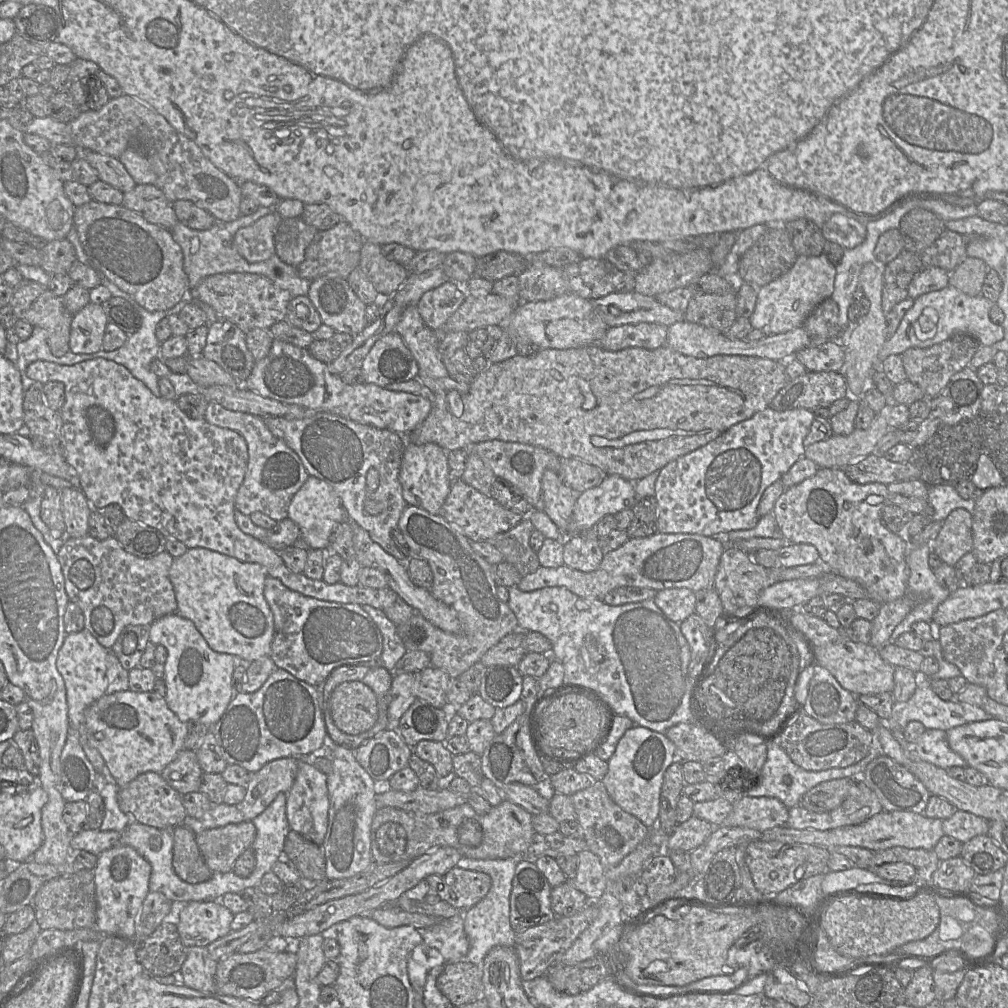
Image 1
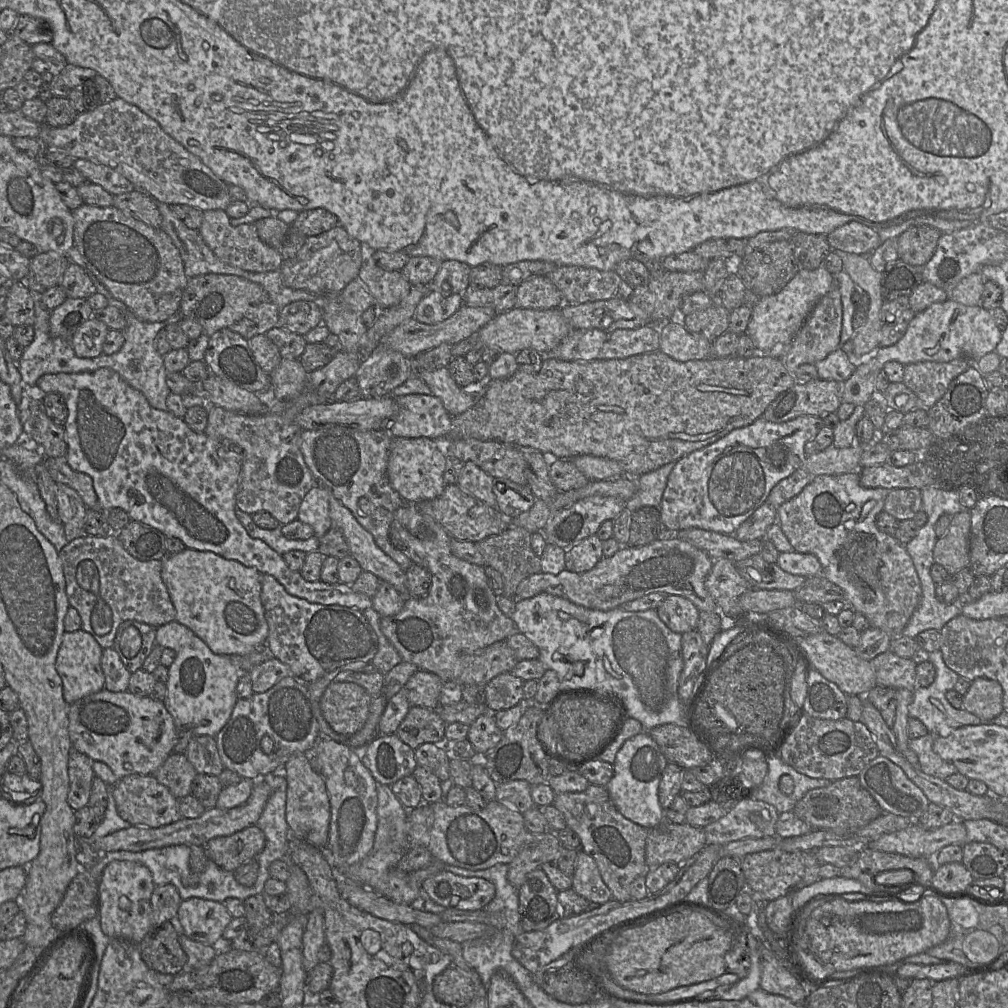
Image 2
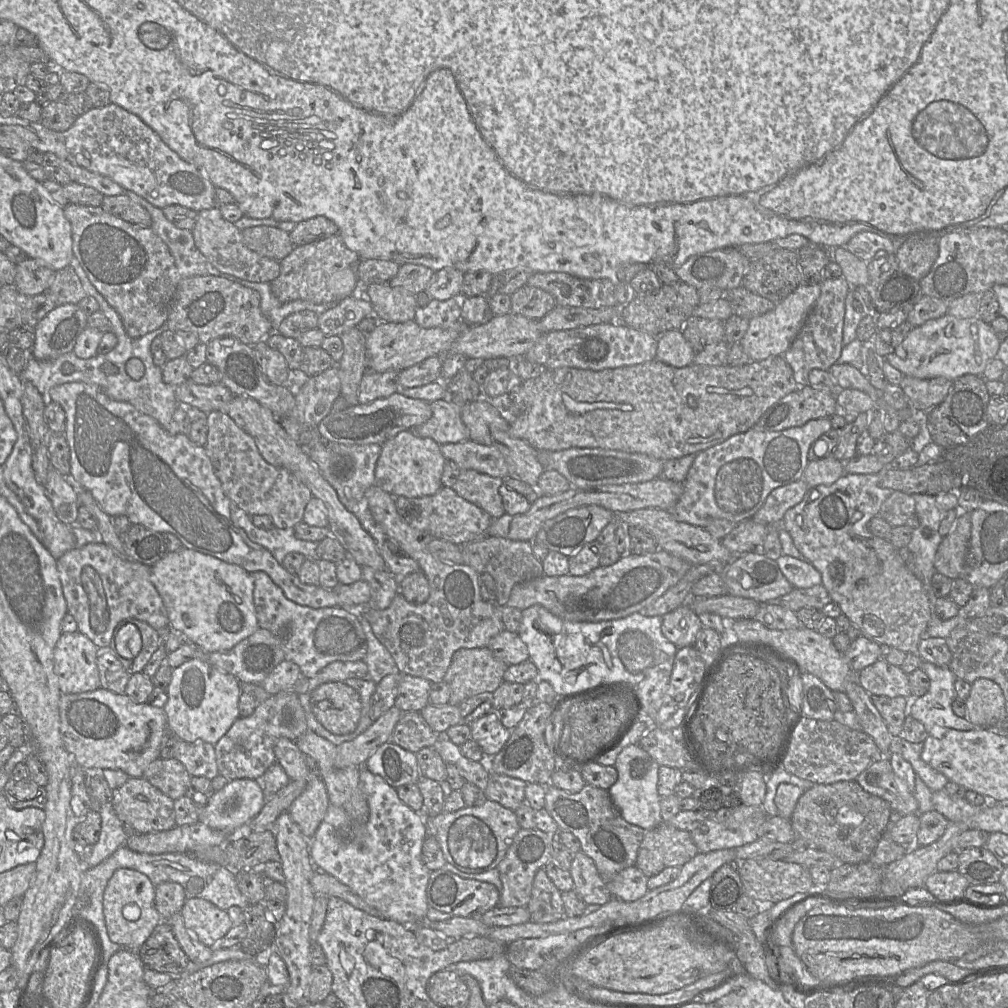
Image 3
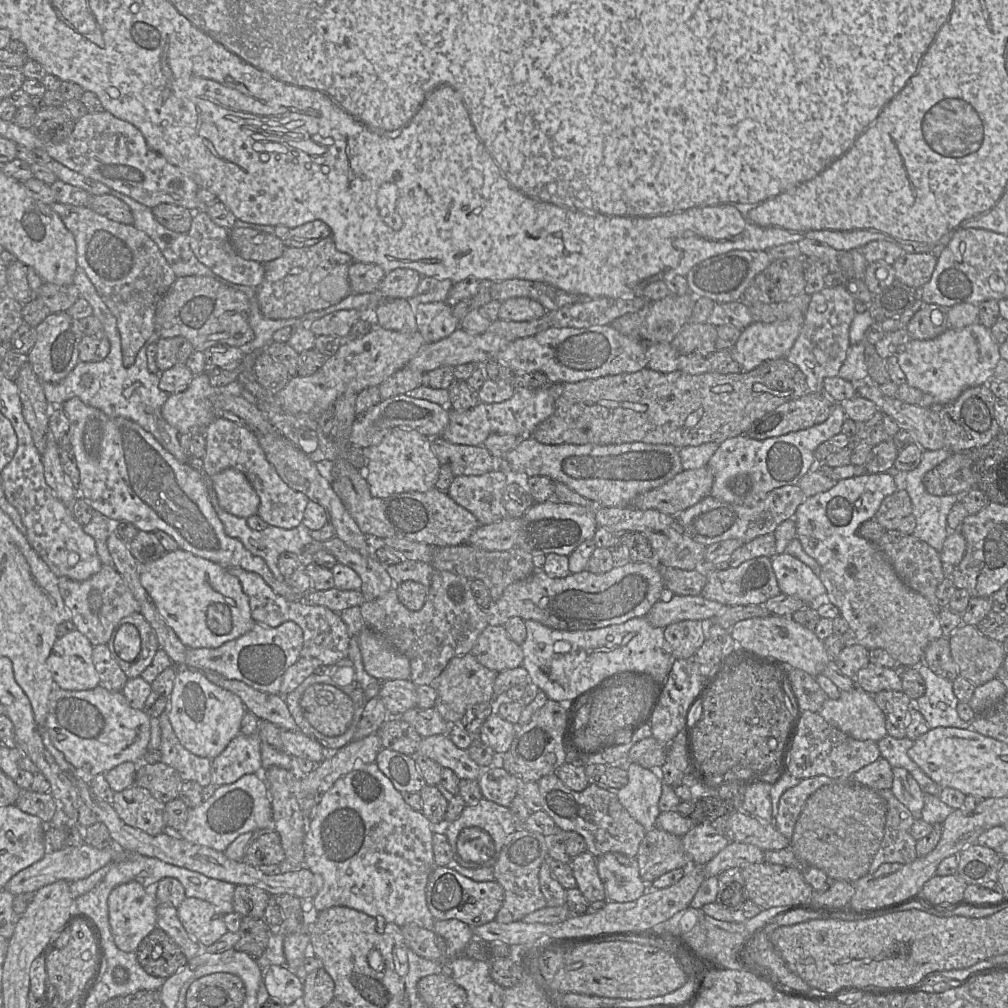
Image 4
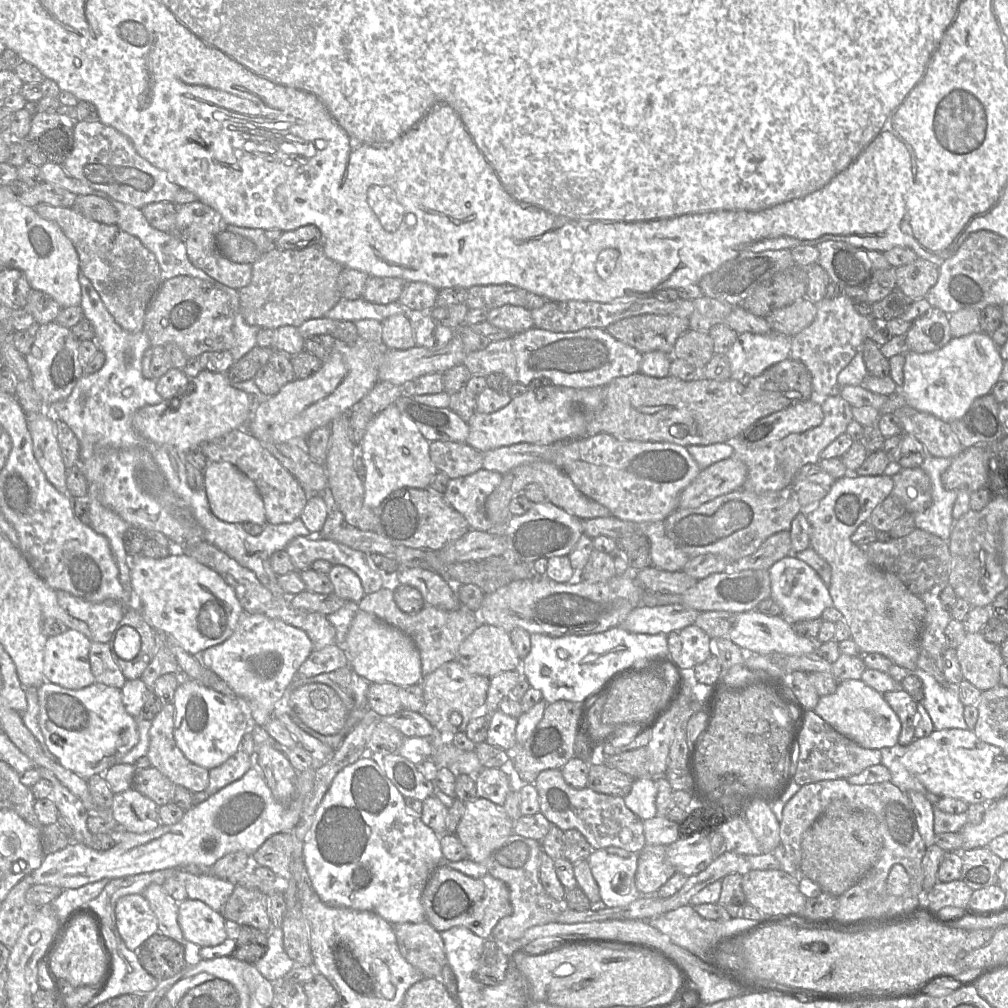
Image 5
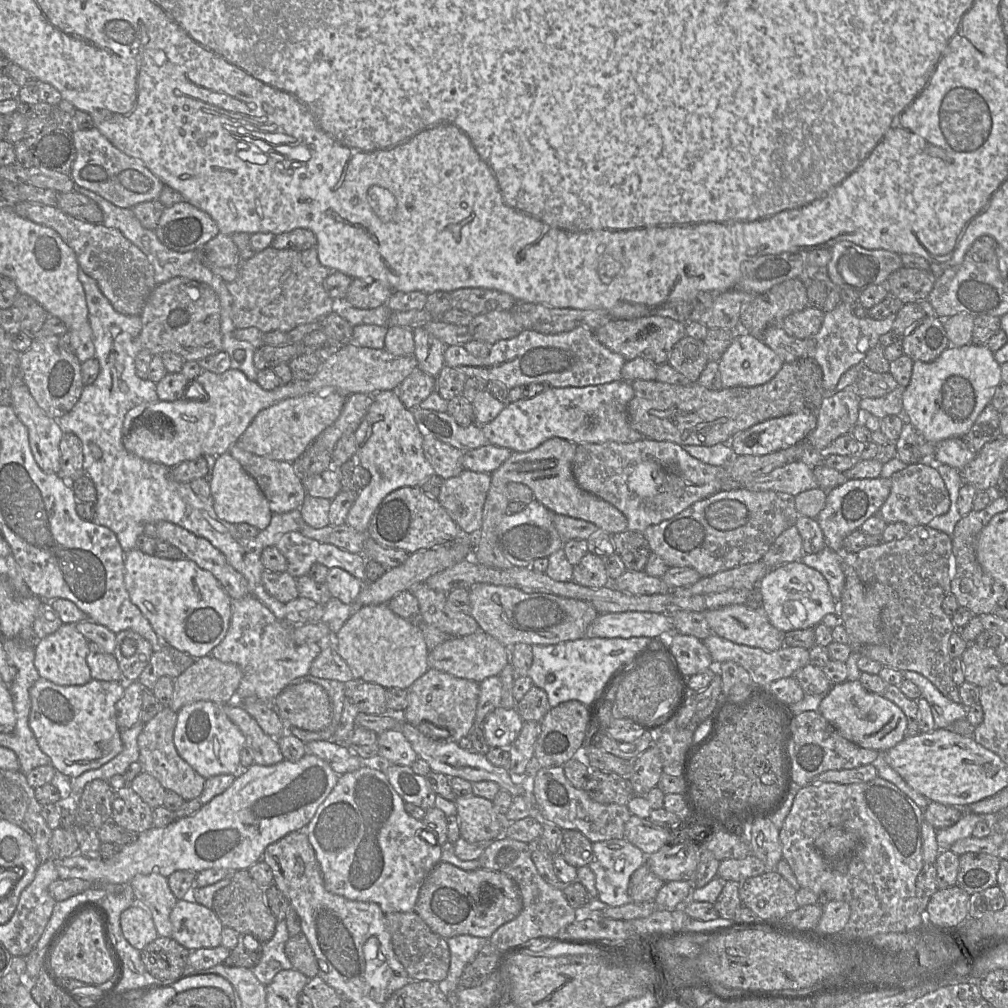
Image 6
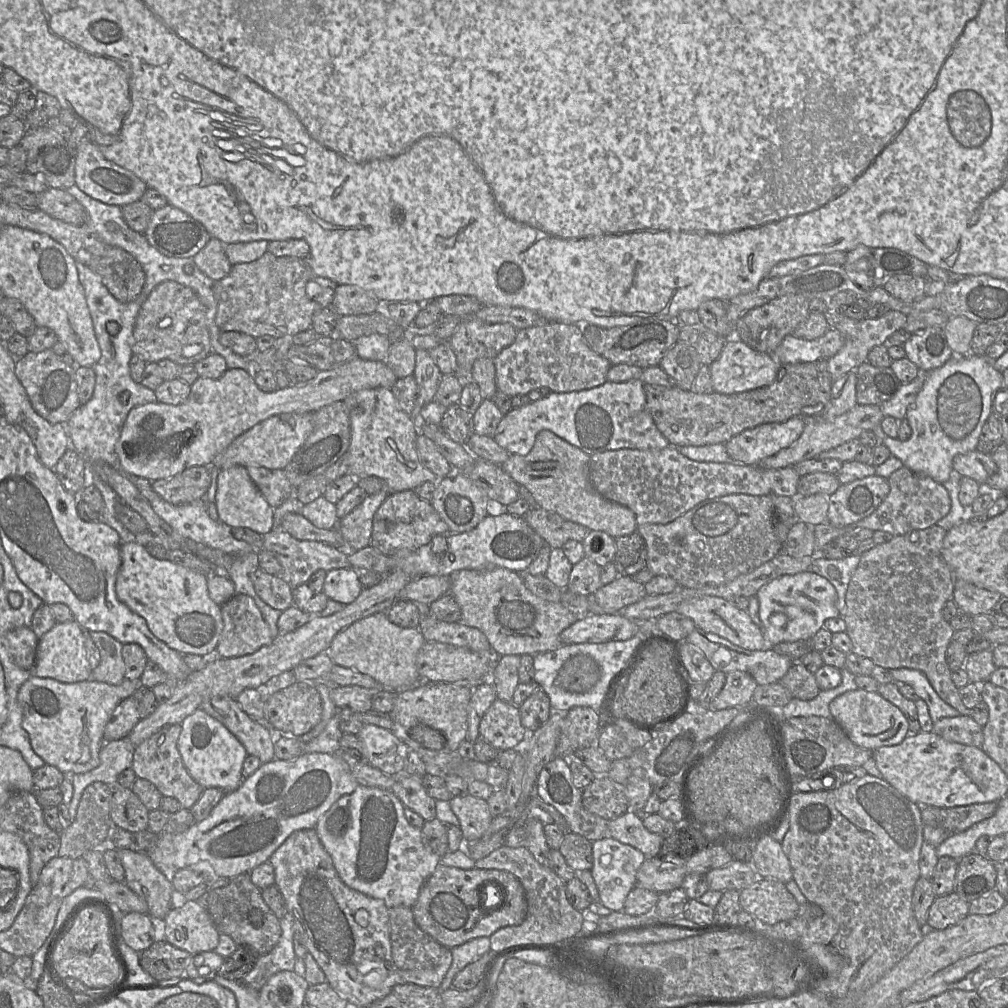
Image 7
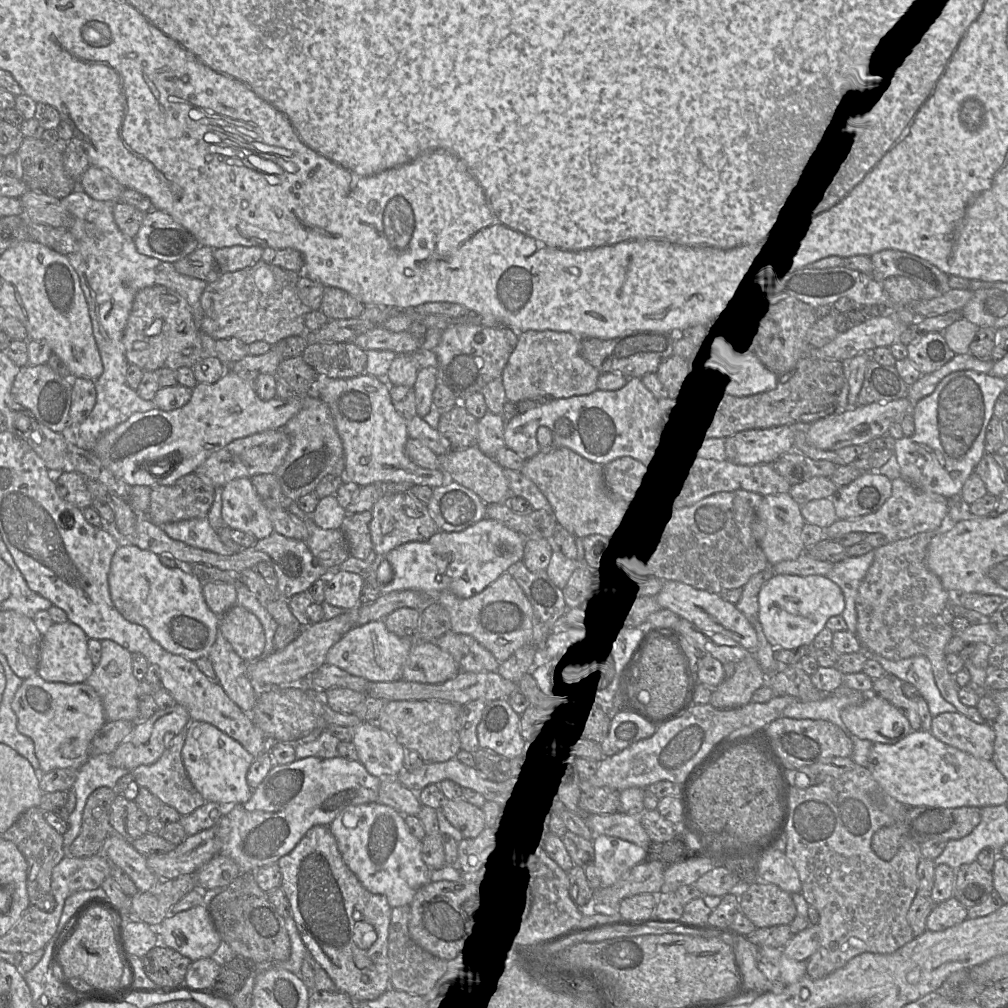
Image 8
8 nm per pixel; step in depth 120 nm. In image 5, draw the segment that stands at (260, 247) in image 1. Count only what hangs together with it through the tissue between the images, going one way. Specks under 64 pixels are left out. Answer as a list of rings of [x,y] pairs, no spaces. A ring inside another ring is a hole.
[[[196,232],[184,241],[188,258],[193,265],[214,279],[237,290],[250,283],[253,265],[233,262],[226,258],[218,248],[216,236]]]

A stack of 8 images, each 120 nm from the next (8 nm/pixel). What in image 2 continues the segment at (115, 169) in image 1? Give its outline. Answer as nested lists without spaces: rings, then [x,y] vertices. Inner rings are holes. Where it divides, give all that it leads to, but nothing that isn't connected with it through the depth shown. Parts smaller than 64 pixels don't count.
[[[76,159],[73,167],[87,179],[87,182],[100,185],[113,196],[132,192],[135,189],[127,178],[106,165],[86,159]]]

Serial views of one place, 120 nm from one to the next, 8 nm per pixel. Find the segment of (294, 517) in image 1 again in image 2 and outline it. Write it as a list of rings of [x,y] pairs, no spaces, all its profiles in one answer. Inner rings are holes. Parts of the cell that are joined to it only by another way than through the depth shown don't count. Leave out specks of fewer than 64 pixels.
[[[314,485],[305,495],[299,506],[297,520],[310,525],[314,536],[321,538],[332,526],[329,515],[329,490]]]

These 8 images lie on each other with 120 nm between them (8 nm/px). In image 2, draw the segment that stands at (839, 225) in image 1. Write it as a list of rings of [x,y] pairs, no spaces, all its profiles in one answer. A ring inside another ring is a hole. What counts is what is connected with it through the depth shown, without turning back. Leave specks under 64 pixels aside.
[[[859,221],[848,222],[827,234],[830,247],[859,255],[869,255],[880,243],[878,231]]]

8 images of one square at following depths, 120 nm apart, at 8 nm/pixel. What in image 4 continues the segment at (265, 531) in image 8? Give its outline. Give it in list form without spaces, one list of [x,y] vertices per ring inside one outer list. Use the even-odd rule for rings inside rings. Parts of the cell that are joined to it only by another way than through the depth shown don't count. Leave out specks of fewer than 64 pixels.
[[[227,468],[212,476],[211,484],[226,512],[245,519],[257,514],[259,497],[242,472]]]

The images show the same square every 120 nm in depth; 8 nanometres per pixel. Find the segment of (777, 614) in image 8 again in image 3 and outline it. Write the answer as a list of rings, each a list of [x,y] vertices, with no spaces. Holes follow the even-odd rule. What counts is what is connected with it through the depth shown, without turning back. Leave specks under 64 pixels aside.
[[[783,554],[776,563],[793,588],[810,588],[822,584],[819,571],[810,562]]]

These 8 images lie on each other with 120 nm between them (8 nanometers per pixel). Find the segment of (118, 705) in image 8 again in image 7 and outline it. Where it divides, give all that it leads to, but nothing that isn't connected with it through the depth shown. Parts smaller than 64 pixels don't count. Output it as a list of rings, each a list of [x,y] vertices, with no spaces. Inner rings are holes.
[[[90,632],[100,652],[100,663],[92,670],[90,679],[118,685],[125,679],[125,663],[122,657],[123,644],[106,632]]]

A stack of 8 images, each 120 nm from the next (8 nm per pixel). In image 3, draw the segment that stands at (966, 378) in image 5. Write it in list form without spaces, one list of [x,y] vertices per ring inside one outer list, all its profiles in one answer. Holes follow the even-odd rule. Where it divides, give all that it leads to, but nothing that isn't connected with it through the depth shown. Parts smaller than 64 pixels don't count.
[[[946,314],[914,327],[885,360],[904,376],[928,379],[945,377],[954,381],[966,374],[982,376],[986,365],[997,357],[1001,341],[990,324],[978,317],[956,318]]]

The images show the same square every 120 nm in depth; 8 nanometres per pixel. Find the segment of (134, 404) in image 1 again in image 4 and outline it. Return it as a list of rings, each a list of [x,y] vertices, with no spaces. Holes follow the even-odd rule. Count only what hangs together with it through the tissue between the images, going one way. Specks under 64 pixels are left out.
[[[73,397],[61,405],[70,423],[70,445],[75,455],[80,473],[78,497],[88,502],[95,512],[113,523],[129,522],[139,531],[163,531],[170,535],[179,548],[208,559],[223,567],[240,567],[259,574],[272,590],[288,601],[301,600],[305,593],[297,593],[287,582],[276,579],[265,561],[250,551],[242,542],[225,533],[208,495],[206,476],[202,461],[191,459],[181,462],[168,452],[155,437],[136,422],[125,417],[110,417],[94,407],[86,405],[78,397]]]

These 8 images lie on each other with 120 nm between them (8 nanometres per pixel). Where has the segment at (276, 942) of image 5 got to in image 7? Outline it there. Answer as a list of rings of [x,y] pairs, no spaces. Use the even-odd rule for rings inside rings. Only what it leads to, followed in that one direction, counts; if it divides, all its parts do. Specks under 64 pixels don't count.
[[[290,914],[280,919],[281,936],[276,946],[267,954],[261,955],[242,981],[248,987],[259,991],[268,979],[280,971],[293,971],[296,955],[293,948],[293,920]]]

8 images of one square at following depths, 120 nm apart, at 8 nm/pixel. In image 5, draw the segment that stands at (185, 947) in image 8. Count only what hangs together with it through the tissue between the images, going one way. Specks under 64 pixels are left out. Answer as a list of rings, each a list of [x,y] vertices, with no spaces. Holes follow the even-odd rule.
[[[201,900],[179,902],[177,919],[185,940],[199,947],[216,946],[227,939],[226,920]]]

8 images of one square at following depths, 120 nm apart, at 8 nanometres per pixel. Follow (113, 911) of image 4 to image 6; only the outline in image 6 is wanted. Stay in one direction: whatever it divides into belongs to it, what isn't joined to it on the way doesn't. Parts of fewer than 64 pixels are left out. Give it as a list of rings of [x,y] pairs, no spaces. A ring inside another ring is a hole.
[[[141,904],[124,910],[120,916],[120,925],[125,939],[139,951],[158,937],[150,912]]]

